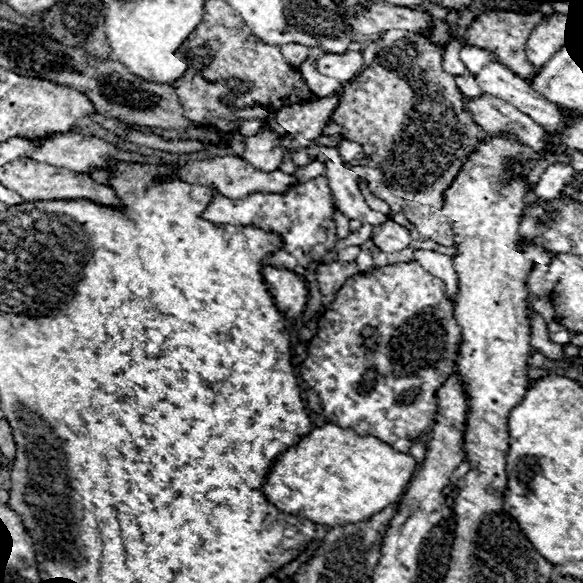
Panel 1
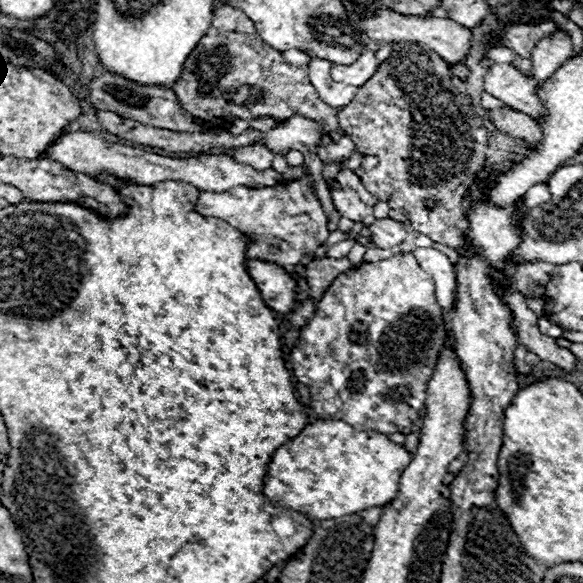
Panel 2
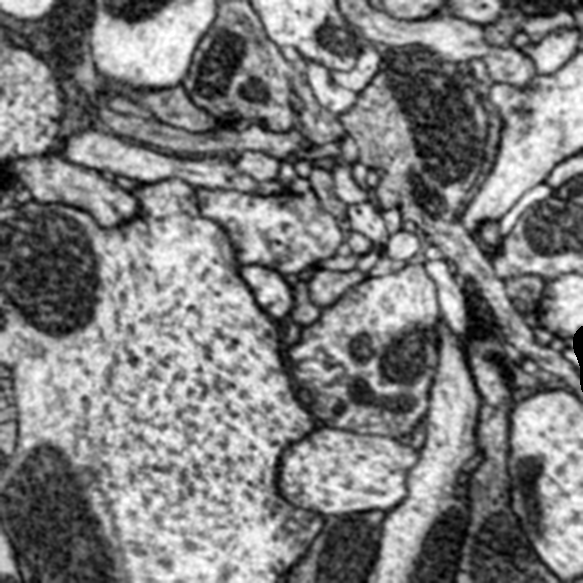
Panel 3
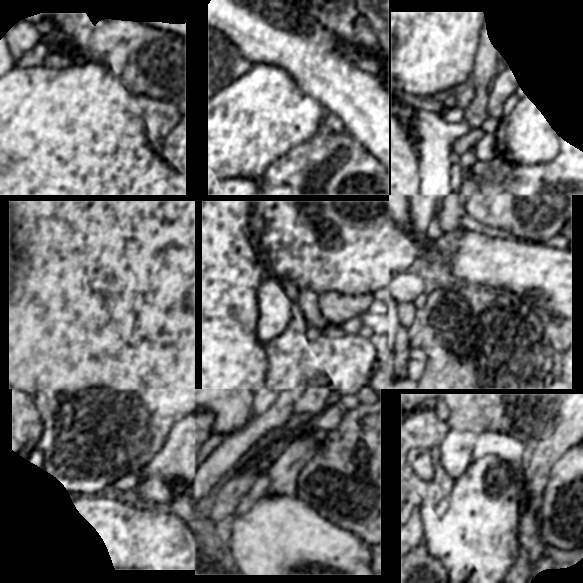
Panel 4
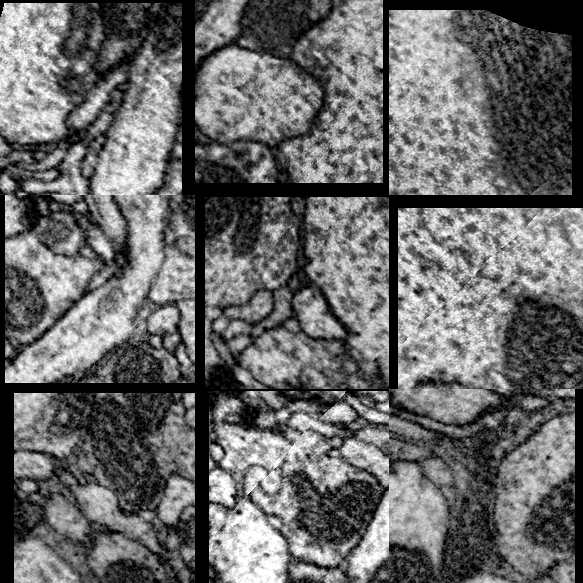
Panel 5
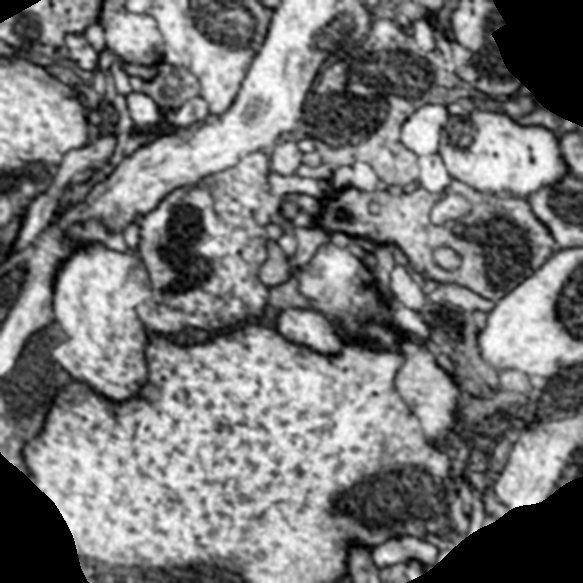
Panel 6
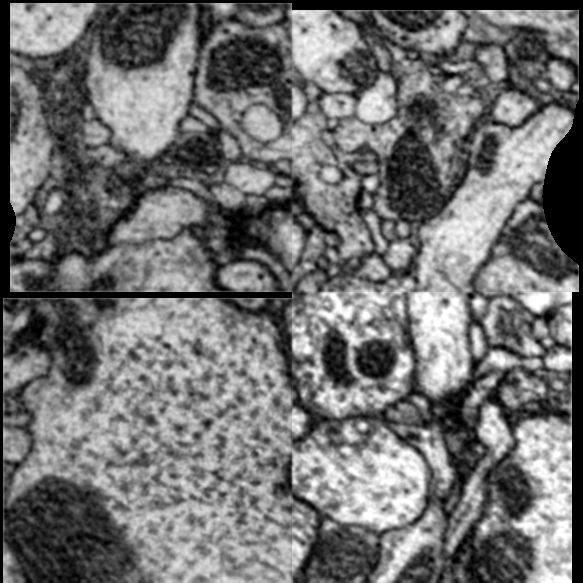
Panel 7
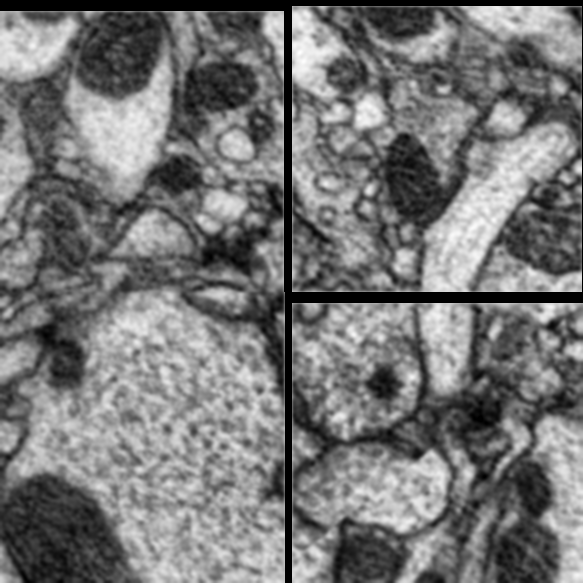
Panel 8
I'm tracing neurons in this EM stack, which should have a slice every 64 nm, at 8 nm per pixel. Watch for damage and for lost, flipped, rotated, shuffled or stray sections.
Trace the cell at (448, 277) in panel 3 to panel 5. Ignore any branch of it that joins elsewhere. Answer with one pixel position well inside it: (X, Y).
(72, 186)

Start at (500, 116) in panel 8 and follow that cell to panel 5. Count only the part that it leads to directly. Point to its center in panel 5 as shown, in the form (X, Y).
(34, 465)

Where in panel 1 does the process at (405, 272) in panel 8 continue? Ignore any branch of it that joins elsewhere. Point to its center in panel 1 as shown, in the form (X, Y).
(391, 238)

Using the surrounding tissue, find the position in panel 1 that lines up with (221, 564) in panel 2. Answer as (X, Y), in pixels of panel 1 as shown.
(229, 569)

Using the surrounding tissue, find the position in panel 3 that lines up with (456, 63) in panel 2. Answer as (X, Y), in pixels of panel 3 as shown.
(460, 55)

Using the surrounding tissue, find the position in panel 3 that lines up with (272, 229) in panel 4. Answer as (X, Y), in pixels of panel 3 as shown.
(312, 382)

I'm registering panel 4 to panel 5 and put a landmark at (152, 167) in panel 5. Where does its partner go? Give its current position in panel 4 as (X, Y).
(369, 134)

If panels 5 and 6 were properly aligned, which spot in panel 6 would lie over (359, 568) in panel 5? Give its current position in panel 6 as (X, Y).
(567, 258)

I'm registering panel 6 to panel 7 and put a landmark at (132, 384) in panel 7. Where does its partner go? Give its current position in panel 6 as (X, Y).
(287, 475)

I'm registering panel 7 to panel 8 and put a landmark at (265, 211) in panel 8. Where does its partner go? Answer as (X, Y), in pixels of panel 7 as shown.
(288, 189)

